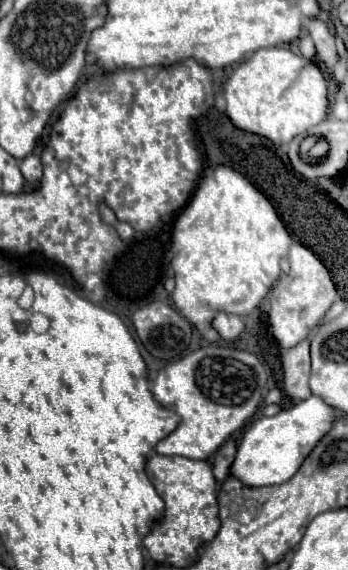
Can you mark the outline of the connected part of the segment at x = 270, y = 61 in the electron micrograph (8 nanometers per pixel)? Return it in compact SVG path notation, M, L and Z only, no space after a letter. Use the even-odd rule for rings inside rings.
M285 47L259 49L249 59L239 63L233 69L233 73L229 75L229 79L225 81L223 95L227 101L227 117L233 121L235 127L239 127L247 133L267 137L269 141L273 141L277 145L287 145L293 137L297 137L297 135L305 133L309 127L321 123L327 117L327 105L329 105L327 81L325 81L323 73L319 71L319 67L313 61L309 61L301 55L295 55L293 51L289 51Z

